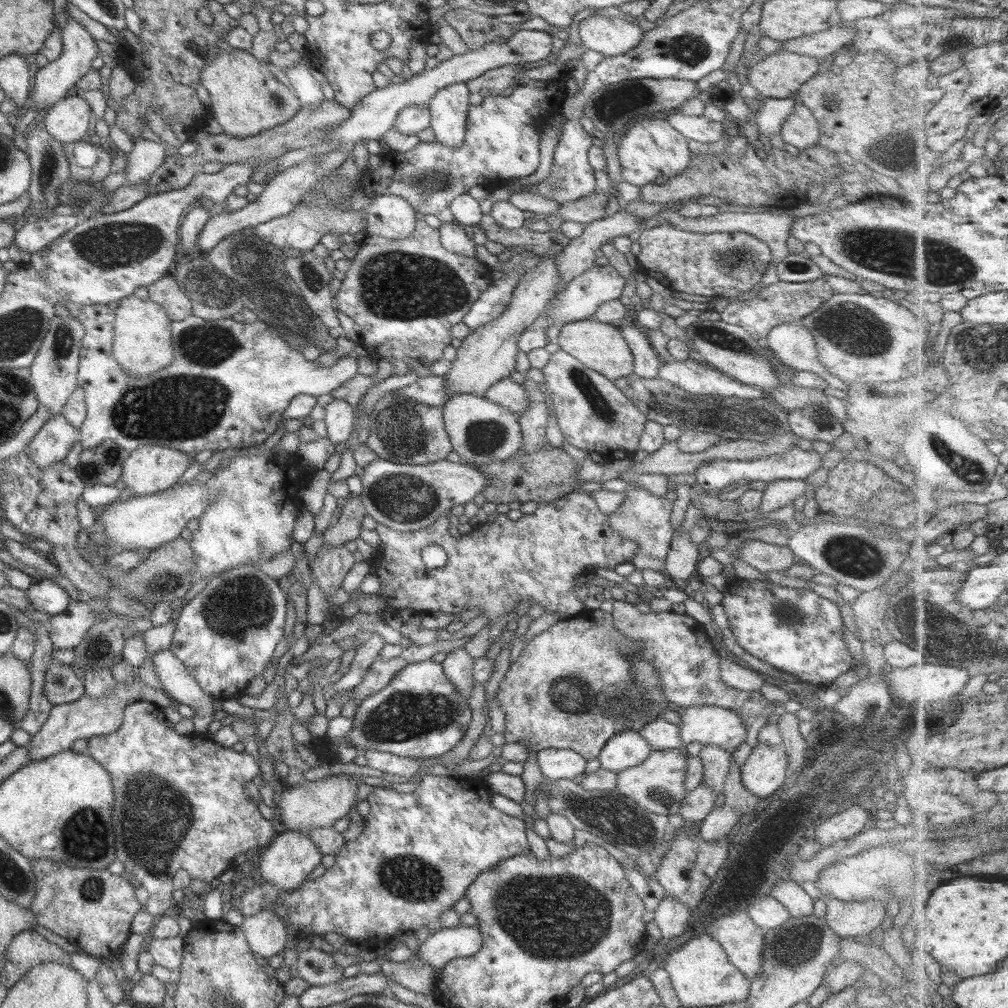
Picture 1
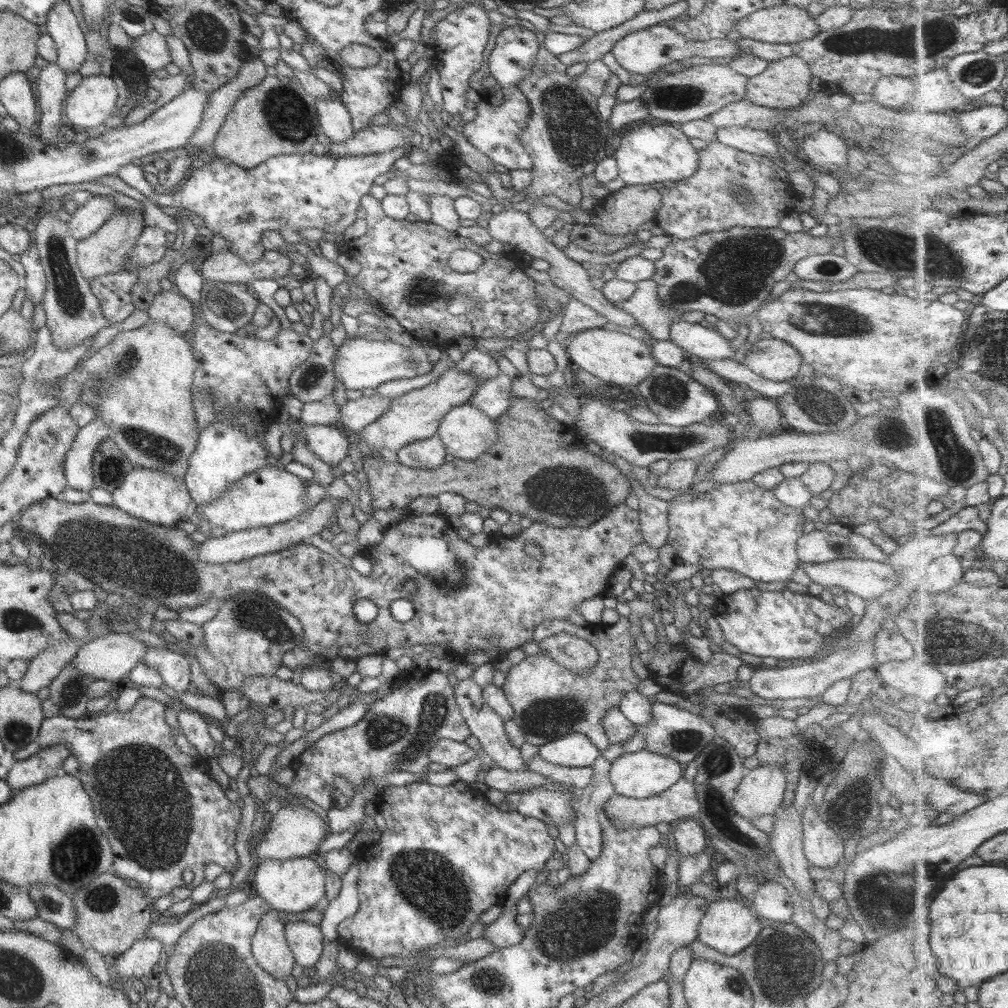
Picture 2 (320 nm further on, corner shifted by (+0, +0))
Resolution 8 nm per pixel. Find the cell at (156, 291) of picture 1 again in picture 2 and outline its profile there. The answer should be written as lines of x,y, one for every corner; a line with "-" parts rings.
173,289
160,290
160,294
153,297
146,312
149,322
165,323
182,336
195,322
191,303

